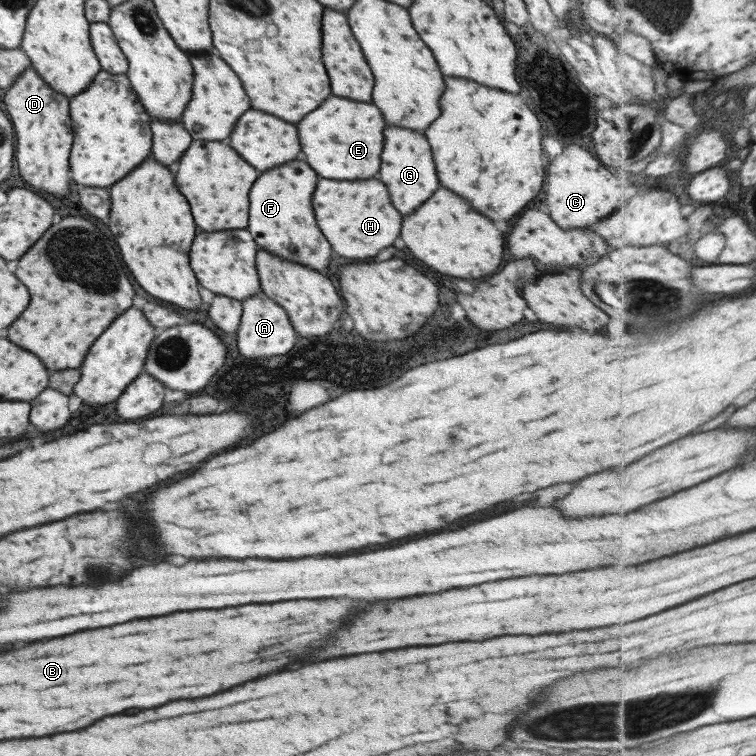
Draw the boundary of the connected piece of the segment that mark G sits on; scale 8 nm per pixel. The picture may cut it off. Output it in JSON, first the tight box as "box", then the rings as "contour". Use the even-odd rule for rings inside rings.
{"box":[379,126,440,216],"contour":[[[385,126],[379,180],[385,184],[389,200],[401,216],[409,216],[417,206],[421,206],[440,187],[435,168],[433,168],[431,152],[429,152],[429,146],[423,134]]]}

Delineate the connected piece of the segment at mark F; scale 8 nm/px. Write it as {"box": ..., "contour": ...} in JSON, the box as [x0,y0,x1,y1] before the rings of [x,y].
{"box":[247,159,331,273],"contour":[[[297,159],[275,168],[277,170],[261,174],[249,190],[247,232],[261,250],[322,273],[323,268],[329,264],[331,248],[321,236],[311,210],[311,194],[317,176],[305,162]]]}

